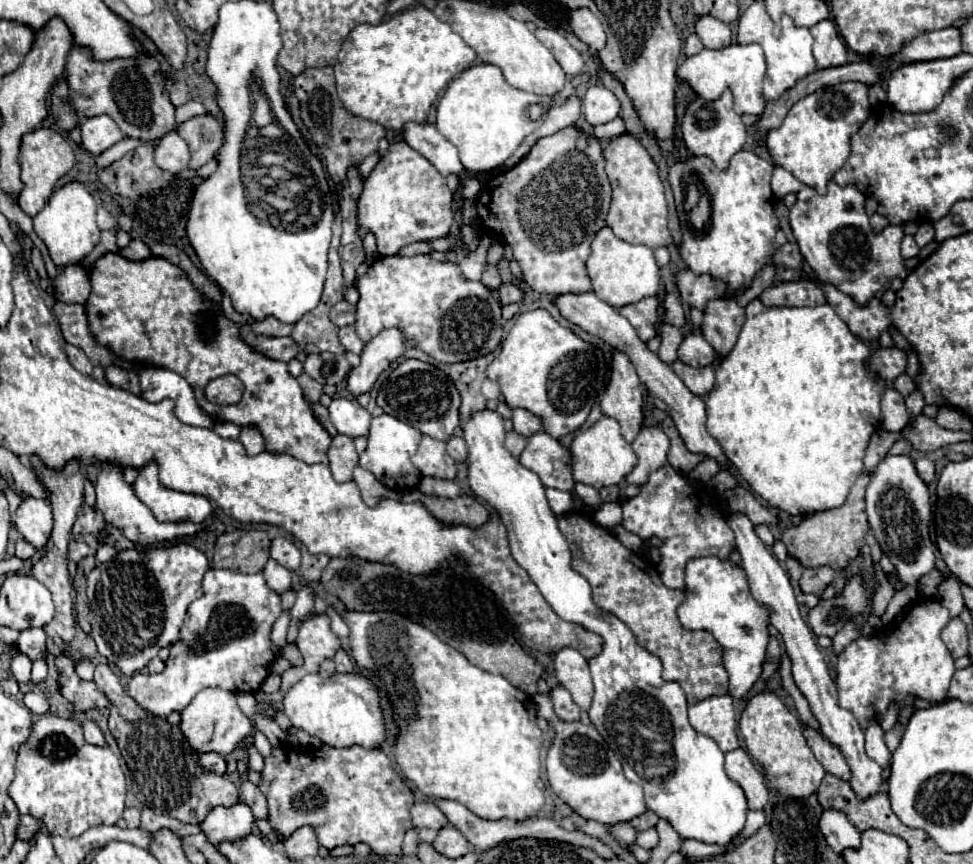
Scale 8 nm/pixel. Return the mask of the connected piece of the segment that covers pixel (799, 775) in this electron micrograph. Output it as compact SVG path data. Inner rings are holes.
M764 691L750 697L740 715L738 727L750 757L754 757L762 765L770 787L774 787L776 791L788 797L798 797L798 799L816 793L826 771L810 753L810 747L806 745L806 739L802 737L800 719L792 715L774 693Z

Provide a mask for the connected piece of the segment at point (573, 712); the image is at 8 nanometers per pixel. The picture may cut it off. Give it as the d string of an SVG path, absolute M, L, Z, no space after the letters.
M562 685L554 687L548 697L552 699L552 705L554 705L554 713L562 719L562 721L578 721L580 719L580 709L578 705L574 703L572 695L568 689L564 689Z

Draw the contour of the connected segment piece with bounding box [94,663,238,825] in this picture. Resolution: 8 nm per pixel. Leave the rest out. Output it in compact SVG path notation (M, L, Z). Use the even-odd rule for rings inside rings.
M104 663L96 665L94 683L110 699L108 727L122 751L122 757L132 773L132 789L136 797L156 813L178 819L180 823L198 825L206 819L206 813L218 805L236 805L238 789L226 775L216 775L198 763L198 753L188 745L178 725L170 725L164 717L158 717L142 709L124 689L120 677Z

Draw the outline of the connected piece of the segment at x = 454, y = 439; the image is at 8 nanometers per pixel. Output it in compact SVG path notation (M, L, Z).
M452 435L452 437L446 441L446 451L448 451L448 455L450 455L456 463L466 461L466 457L468 457L466 441L464 441L464 437L460 437L460 435Z

